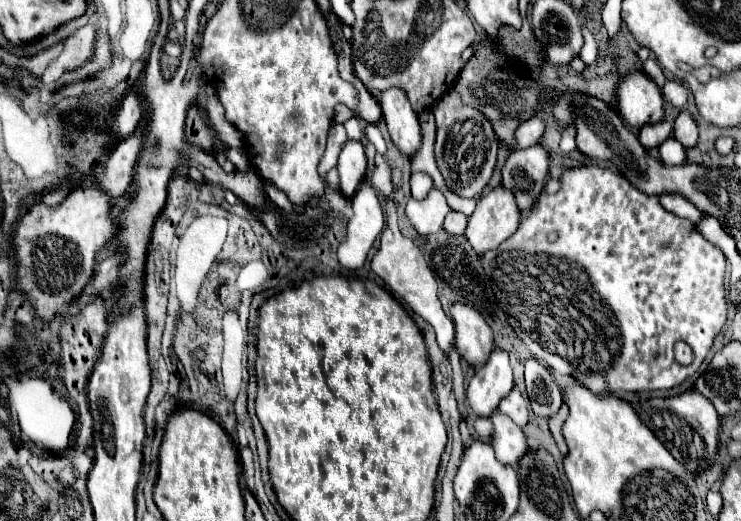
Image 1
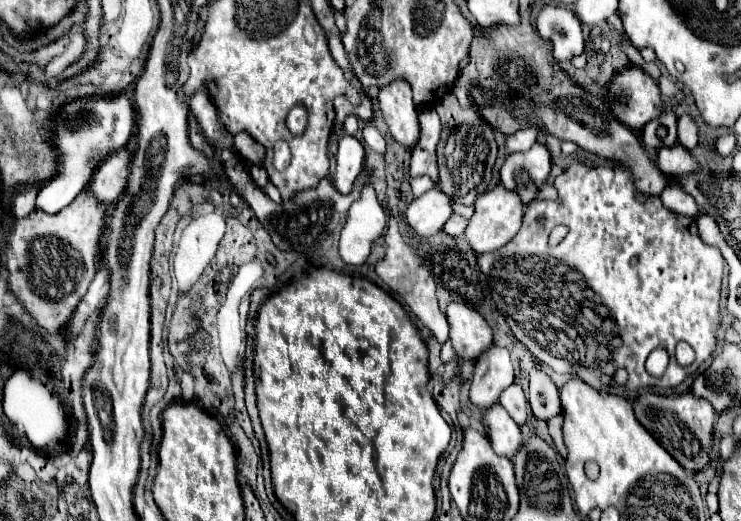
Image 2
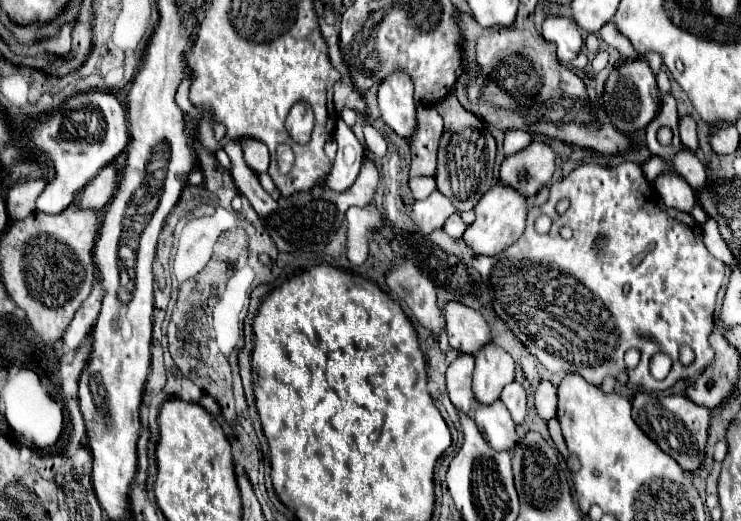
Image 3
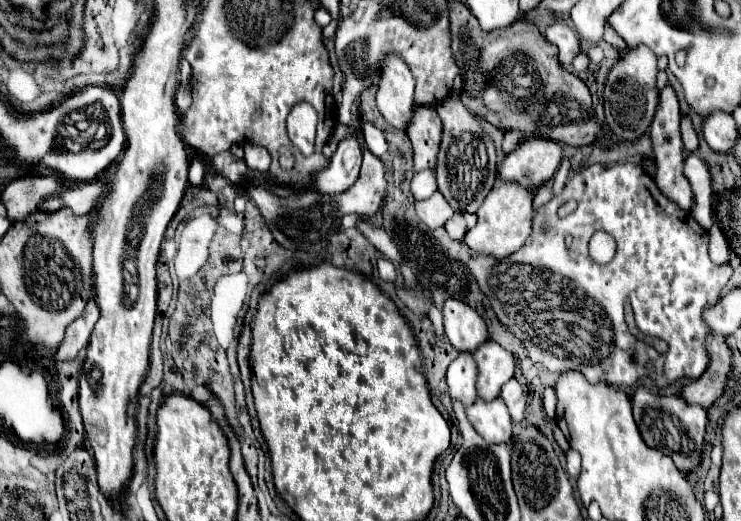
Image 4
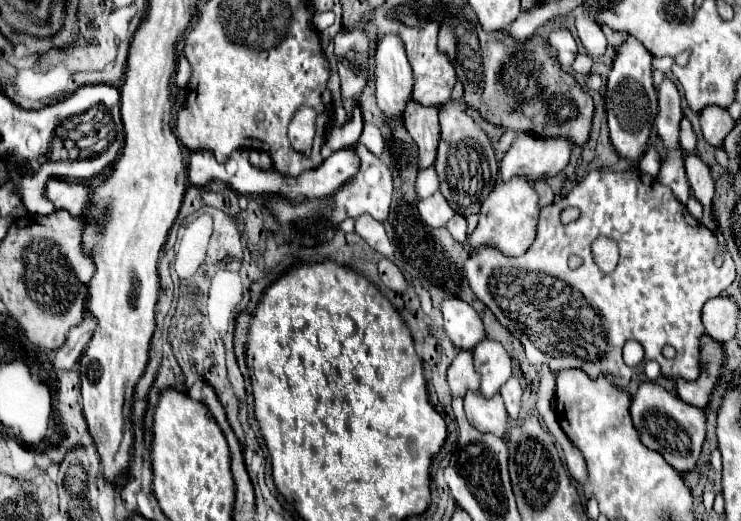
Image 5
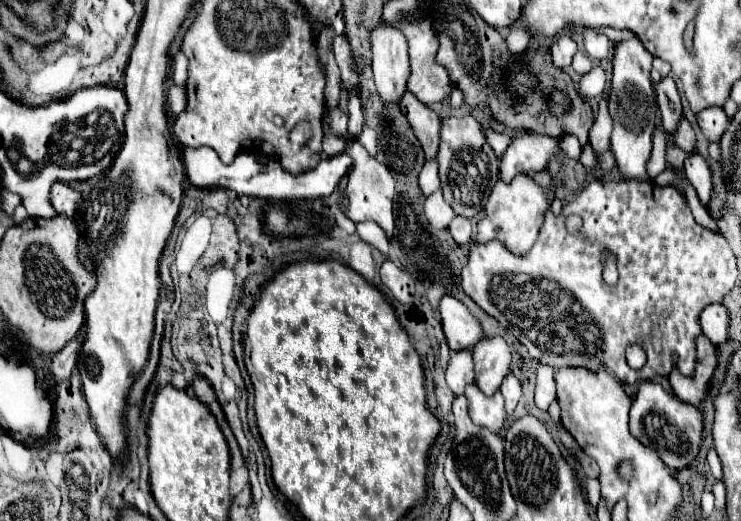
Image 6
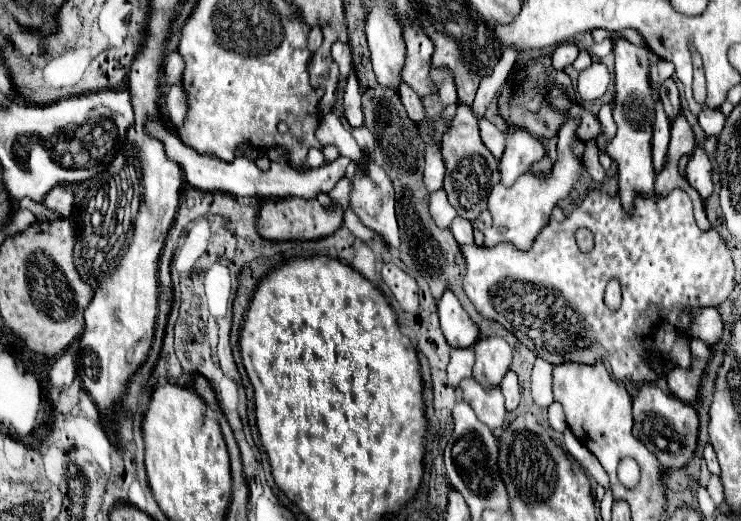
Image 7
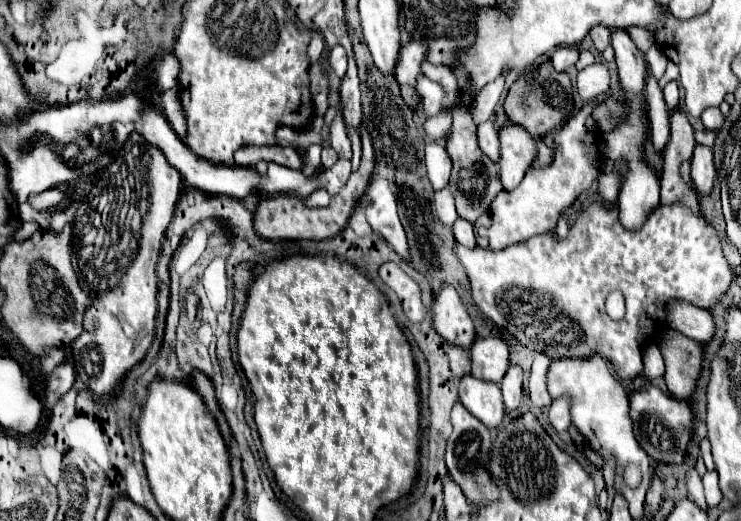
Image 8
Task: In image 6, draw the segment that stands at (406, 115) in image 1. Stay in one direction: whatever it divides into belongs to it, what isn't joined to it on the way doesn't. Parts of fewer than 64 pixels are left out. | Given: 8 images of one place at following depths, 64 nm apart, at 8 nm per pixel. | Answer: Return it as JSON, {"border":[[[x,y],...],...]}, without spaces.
{"border":[[[380,24],[372,30],[372,70],[376,90],[386,106],[398,104],[410,76],[406,38],[400,30]]]}

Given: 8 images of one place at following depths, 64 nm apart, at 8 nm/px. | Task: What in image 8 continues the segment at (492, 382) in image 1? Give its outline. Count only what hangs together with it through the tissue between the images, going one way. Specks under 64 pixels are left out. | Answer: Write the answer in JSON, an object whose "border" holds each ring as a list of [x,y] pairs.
{"border":[[[478,338],[472,348],[472,376],[486,382],[500,382],[508,370],[508,344],[502,338]]]}

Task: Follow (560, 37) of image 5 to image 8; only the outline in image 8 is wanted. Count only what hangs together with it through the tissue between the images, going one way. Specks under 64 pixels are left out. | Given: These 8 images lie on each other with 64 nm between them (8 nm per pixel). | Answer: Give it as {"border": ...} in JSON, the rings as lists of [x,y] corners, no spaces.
{"border":[[[564,46],[564,48],[558,48],[554,54],[552,54],[552,64],[556,70],[564,72],[568,66],[574,66],[576,60],[578,60],[578,48],[576,46]]]}

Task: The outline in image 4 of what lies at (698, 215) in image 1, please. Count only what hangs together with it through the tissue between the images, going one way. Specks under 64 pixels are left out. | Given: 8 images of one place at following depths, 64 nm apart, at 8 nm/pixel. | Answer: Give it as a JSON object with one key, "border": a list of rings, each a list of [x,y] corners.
{"border":[[[670,86],[660,90],[660,104],[658,104],[658,110],[656,110],[652,126],[650,126],[650,140],[652,140],[654,160],[656,160],[656,166],[658,166],[654,182],[670,202],[680,206],[682,210],[690,210],[692,202],[694,202],[694,194],[692,194],[692,188],[690,188],[686,176],[682,174],[684,146],[682,146],[682,138],[680,138],[680,118],[682,118],[680,116],[680,106],[678,106],[678,98],[676,98],[674,90]]]}

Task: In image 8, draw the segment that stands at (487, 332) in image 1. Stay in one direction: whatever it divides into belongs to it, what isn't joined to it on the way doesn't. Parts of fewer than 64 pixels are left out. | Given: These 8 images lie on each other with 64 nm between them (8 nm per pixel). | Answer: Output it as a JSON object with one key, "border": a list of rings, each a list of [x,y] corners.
{"border":[[[446,284],[440,294],[434,296],[432,304],[434,314],[434,328],[436,332],[454,346],[470,348],[476,338],[476,328],[472,326],[472,318],[466,312],[464,304],[460,302],[460,296],[456,290]]]}

